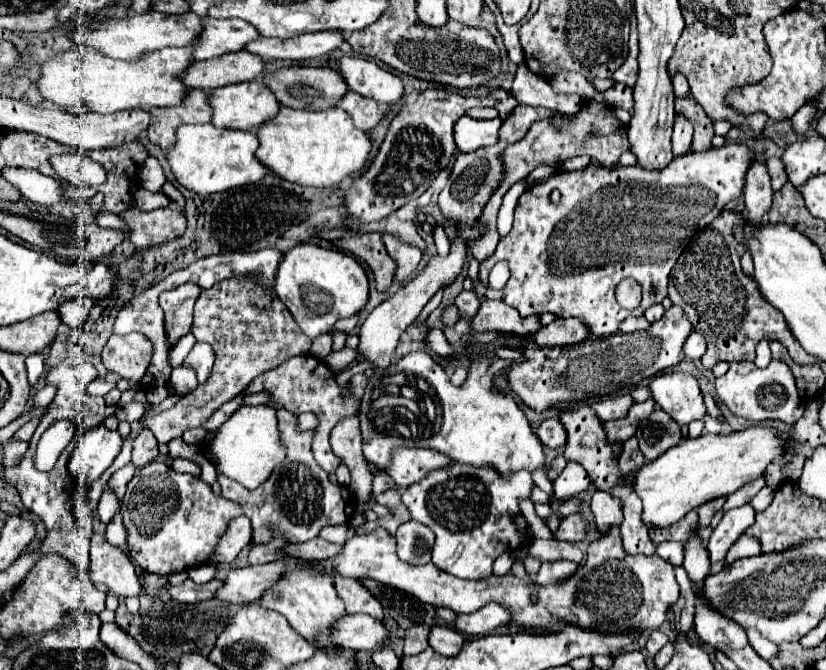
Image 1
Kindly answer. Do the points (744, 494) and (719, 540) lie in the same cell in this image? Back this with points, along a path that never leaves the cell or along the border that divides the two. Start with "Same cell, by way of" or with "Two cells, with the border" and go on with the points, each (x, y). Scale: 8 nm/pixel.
Two cells, with the border (726, 512), (728, 512), (730, 509), (749, 504)

